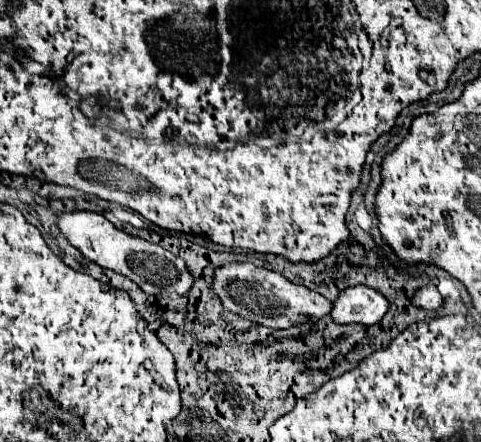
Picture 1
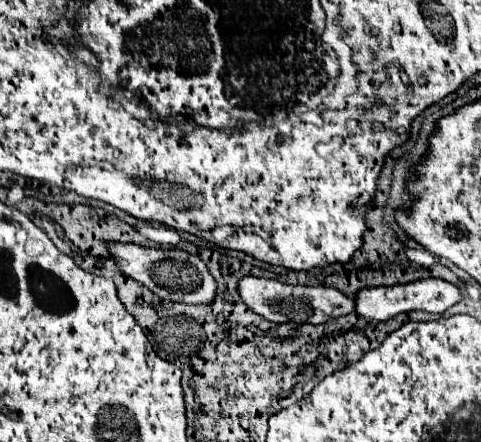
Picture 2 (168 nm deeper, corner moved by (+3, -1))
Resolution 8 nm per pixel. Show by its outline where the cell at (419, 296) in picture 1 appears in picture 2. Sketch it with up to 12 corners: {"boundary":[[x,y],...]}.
{"boundary":[[424,278],[364,288],[356,314],[384,322],[412,310],[442,314],[458,286]]}

